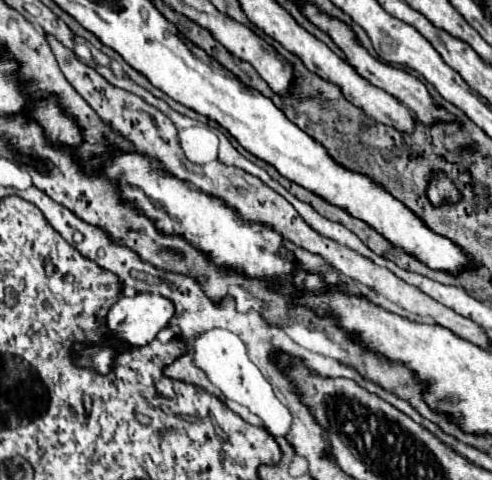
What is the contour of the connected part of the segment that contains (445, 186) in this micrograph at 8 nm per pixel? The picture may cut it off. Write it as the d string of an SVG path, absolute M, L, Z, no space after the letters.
M434 172L432 174L432 178L428 182L428 188L426 188L426 196L428 196L428 200L434 206L454 204L454 202L460 202L462 200L462 192L442 172Z

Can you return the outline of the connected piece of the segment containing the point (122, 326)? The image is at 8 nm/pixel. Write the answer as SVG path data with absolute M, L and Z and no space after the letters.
M160 294L122 296L108 312L110 334L126 340L130 346L146 346L168 326L174 316L174 304Z

